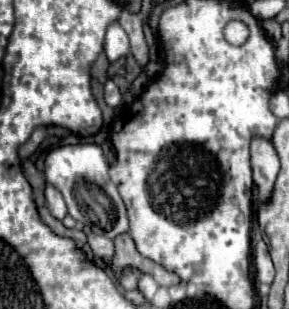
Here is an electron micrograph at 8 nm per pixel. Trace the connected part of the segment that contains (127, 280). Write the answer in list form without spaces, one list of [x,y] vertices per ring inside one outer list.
[[[128,269],[120,275],[120,285],[124,287],[124,291],[132,291],[132,289],[138,289],[138,281],[142,277],[142,271],[138,269]]]

